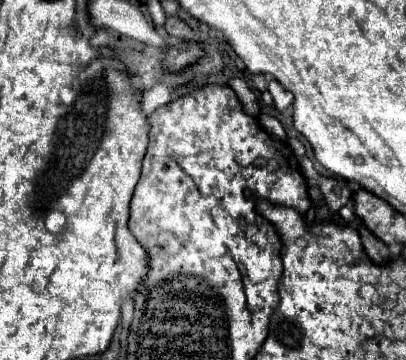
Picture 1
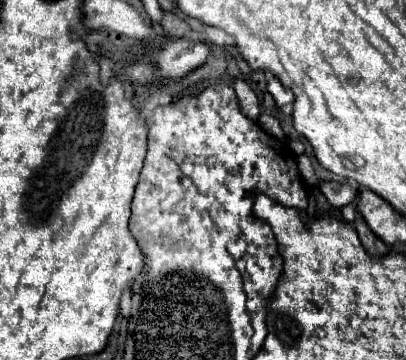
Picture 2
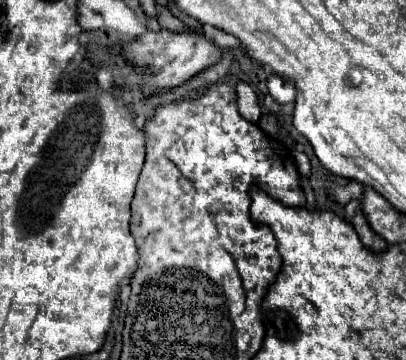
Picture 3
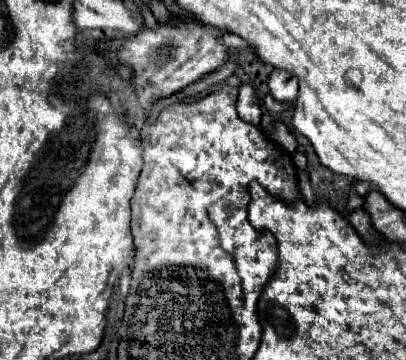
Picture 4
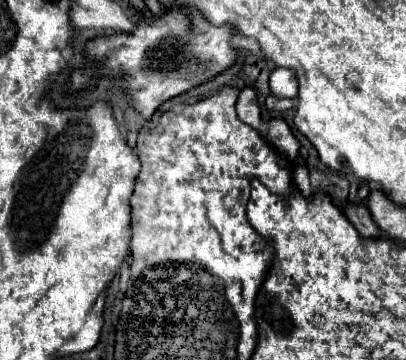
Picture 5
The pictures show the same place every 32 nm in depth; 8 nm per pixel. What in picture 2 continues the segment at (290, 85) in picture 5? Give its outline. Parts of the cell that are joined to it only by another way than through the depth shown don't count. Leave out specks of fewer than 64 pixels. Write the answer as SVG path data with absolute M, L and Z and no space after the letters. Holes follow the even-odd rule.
M270 78L268 92L272 94L272 98L276 100L276 104L280 108L284 108L284 106L288 106L288 104L294 102L294 92L290 88L284 88L284 84L280 84L280 80L276 80L276 78Z

